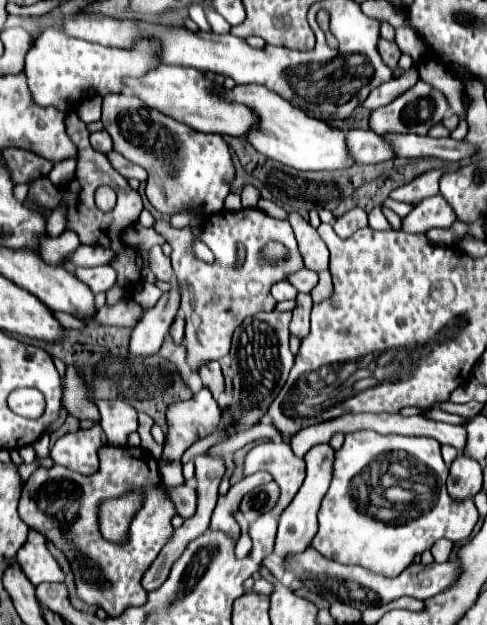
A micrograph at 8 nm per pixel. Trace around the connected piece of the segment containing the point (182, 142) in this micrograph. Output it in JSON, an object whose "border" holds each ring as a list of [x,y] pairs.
{"border":[[[133,94],[103,98],[103,124],[113,138],[113,148],[129,162],[147,170],[147,198],[161,214],[181,212],[185,206],[203,208],[205,214],[221,212],[235,176],[231,152],[221,134],[195,132],[163,112],[145,106]]]}

